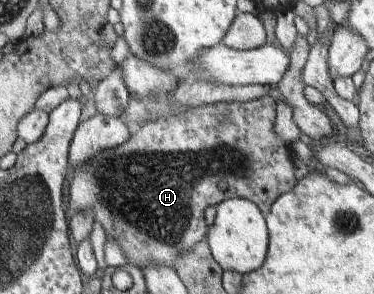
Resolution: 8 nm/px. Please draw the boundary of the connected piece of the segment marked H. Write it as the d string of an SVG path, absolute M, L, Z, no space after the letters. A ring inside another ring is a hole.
M276 94L268 95L257 100L249 102L218 102L199 106L192 110L188 110L180 115L170 115L162 117L156 121L148 121L144 123L140 129L132 132L131 138L120 147L109 149L99 153L92 161L86 162L81 168L76 168L74 177L70 184L69 203L70 212L76 213L80 210L92 210L95 213L95 219L102 224L108 238L116 239L118 245L126 253L129 262L140 265L142 269L146 266L168 266L175 269L178 259L184 252L190 252L196 244L202 241L209 231L208 223L204 219L204 211L210 205L217 205L224 200L232 198L248 198L256 205L259 205L263 213L267 216L270 213L272 204L279 199L283 193L292 191L298 183L296 175L294 175L294 154L291 150L290 143L285 143L274 131L276 125Z

